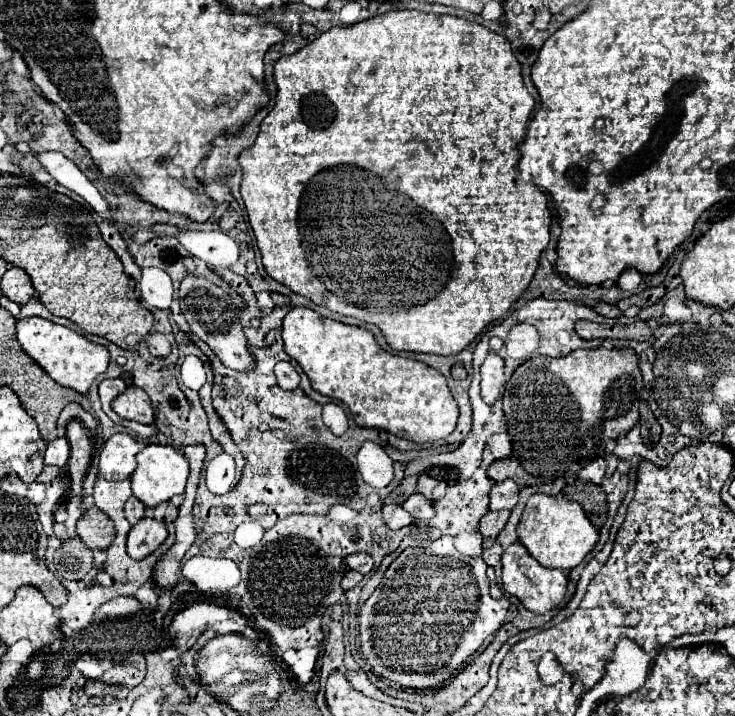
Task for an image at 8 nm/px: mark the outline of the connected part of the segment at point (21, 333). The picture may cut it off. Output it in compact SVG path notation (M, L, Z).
M26 317L16 323L16 339L20 341L22 349L58 383L64 387L72 387L78 393L88 391L92 381L102 375L108 367L108 349L88 341L86 337L78 335L72 329L56 325L42 317Z

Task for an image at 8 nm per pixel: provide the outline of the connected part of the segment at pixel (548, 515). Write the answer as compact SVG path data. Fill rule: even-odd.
M536 493L528 499L522 519L518 523L518 537L520 543L538 559L540 565L562 571L570 571L580 565L600 539L598 531L586 517L580 503L564 497L556 499L544 493Z

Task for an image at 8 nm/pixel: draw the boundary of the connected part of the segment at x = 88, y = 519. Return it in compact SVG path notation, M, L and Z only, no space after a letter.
M92 507L84 511L84 515L76 523L78 537L90 547L90 549L108 549L112 545L112 539L116 535L112 519L104 515L100 509Z

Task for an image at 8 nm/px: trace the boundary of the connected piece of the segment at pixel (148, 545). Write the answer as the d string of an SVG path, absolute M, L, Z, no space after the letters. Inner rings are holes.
M140 519L136 525L132 525L130 533L128 533L128 543L126 543L126 551L132 559L144 559L148 557L152 551L156 551L168 537L166 525L162 521L156 519Z

